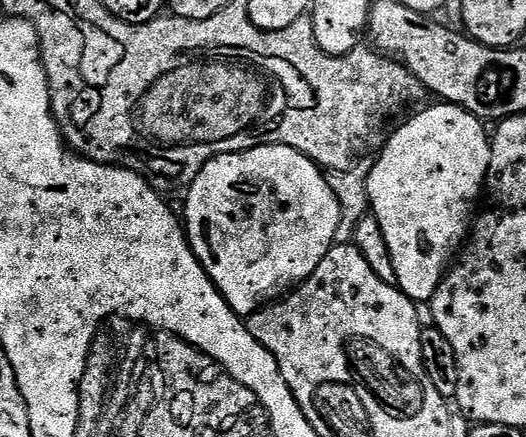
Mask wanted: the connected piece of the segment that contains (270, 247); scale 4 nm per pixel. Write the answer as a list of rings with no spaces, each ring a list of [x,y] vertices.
[[[269,143],[208,160],[188,185],[190,192],[186,195],[184,214],[186,238],[206,276],[240,317],[249,317],[293,291],[335,246],[342,210],[331,180],[325,177],[323,168],[304,153],[288,145]]]

